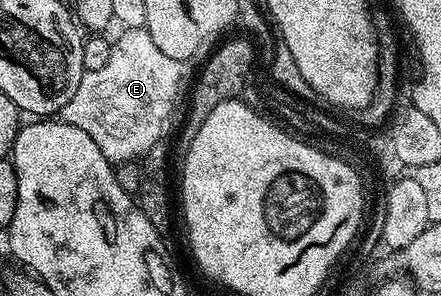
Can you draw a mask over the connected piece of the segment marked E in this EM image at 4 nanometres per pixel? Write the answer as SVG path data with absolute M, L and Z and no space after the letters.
M126 28L119 34L106 66L85 72L82 82L78 82L78 90L74 90L74 98L58 113L59 119L70 126L86 130L98 150L116 166L128 160L140 160L151 147L165 139L164 127L172 116L180 79L184 76L181 61L162 54L154 46L154 38L150 38L147 28Z

